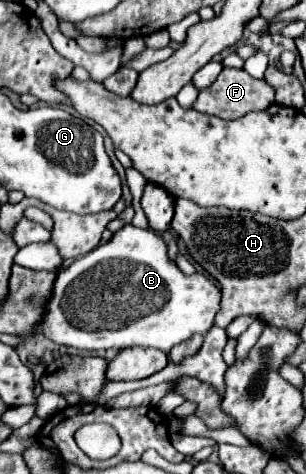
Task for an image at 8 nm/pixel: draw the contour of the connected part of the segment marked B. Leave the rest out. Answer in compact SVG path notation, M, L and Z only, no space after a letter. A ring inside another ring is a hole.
M125 225L115 231L113 237L87 253L83 259L75 259L67 267L57 271L51 299L45 307L43 319L37 323L35 333L41 333L55 345L75 347L83 351L105 351L105 349L129 349L129 347L151 347L169 353L173 345L189 339L193 333L205 335L213 327L215 313L219 311L221 291L205 275L183 275L179 267L167 257L167 245L161 237Z

